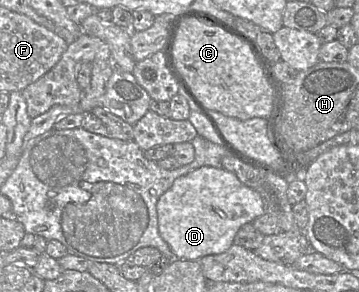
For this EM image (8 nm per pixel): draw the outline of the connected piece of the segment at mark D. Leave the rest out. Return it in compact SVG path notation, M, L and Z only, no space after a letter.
M210 166L178 177L159 197L156 210L159 234L175 258L196 261L227 251L241 226L265 214L257 191L244 185L234 173Z

